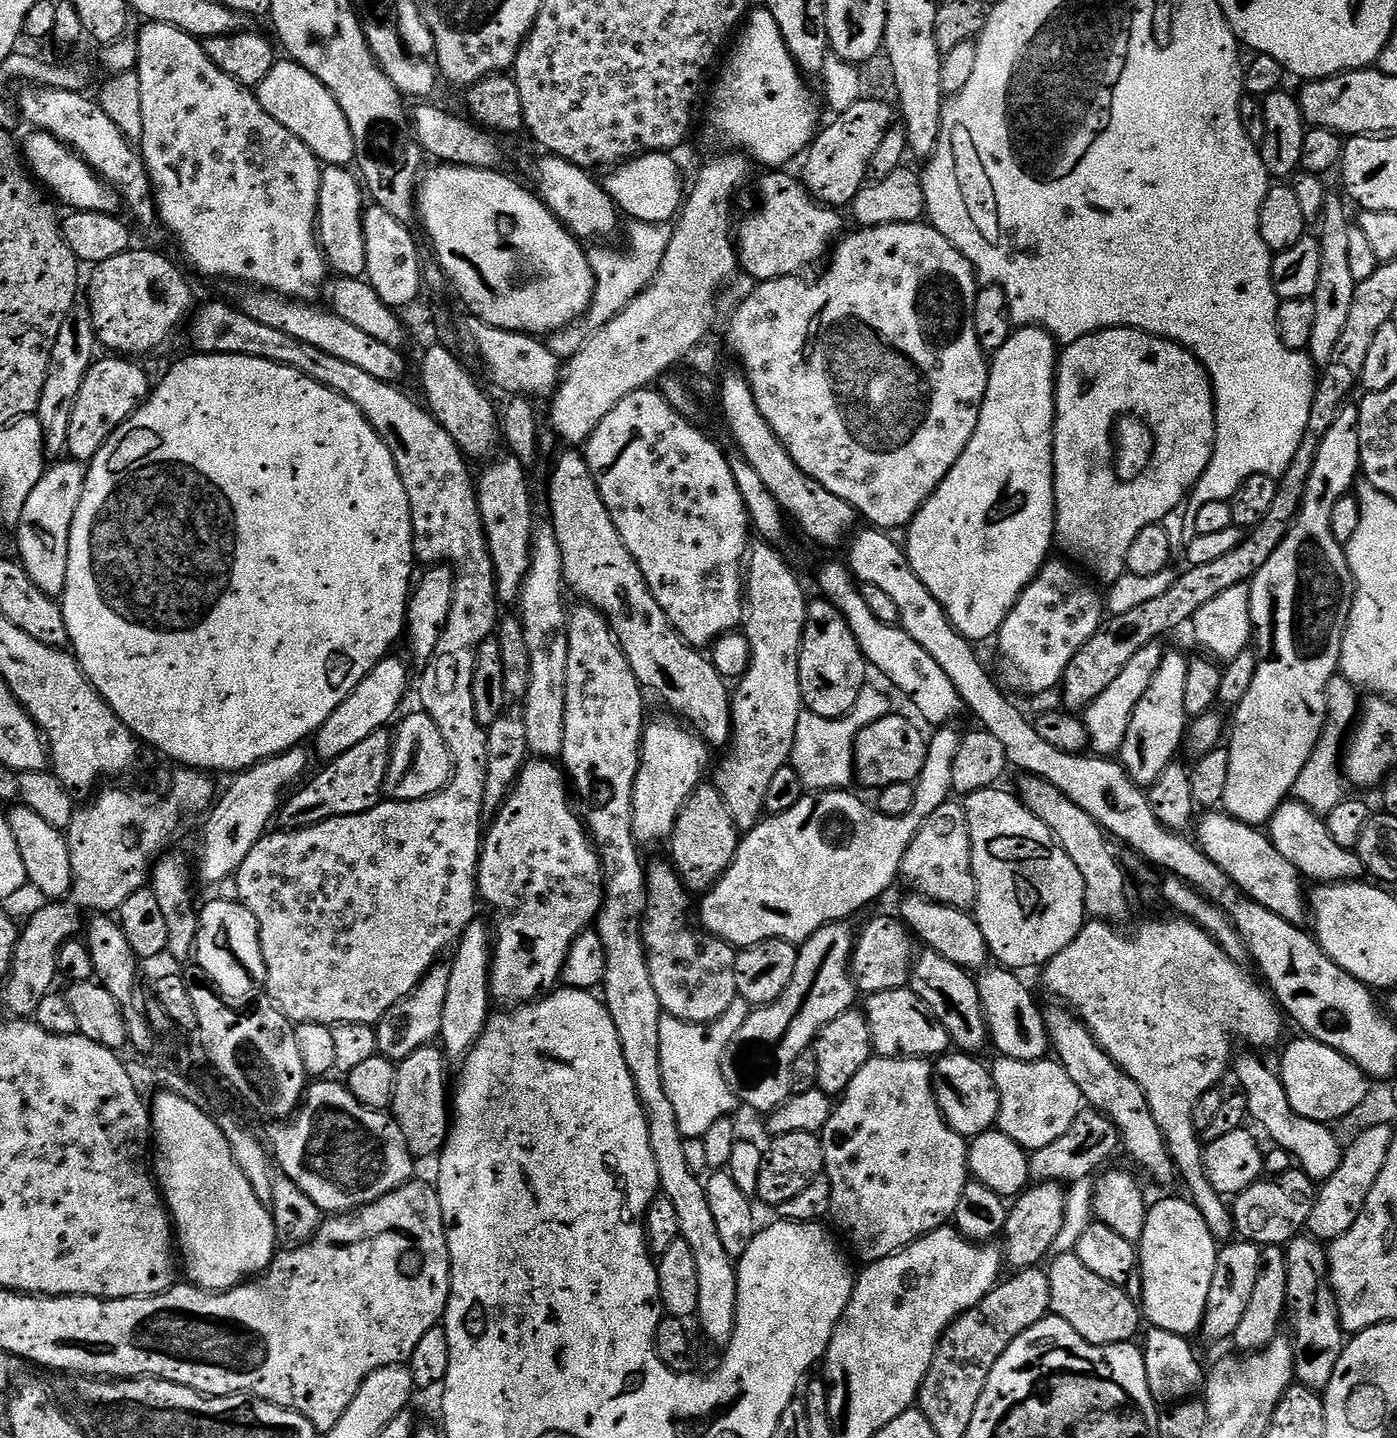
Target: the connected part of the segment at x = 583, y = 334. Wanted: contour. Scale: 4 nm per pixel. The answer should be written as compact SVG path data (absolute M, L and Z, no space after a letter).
M641 220L627 226L628 245L624 252L611 252L610 249L600 246L591 249L590 259L596 285L592 291L592 305L587 312L571 328L563 328L561 332L553 332L547 337L548 348L562 362L568 361L574 353L582 350L585 339L610 323L656 276L658 266L666 254L668 239L672 237L672 228L668 224L647 224Z

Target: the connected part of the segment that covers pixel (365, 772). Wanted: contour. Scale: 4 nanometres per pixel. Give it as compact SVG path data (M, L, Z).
M381 730L370 734L370 738L362 738L362 742L358 742L358 746L346 750L346 754L327 761L323 765L324 769L312 781L309 779L307 783L300 786L305 786L305 788L297 787L281 803L278 809L279 827L284 830L309 828L315 824L326 822L330 818L368 812L375 804L381 803L384 775L392 753L392 741L393 737L387 731Z

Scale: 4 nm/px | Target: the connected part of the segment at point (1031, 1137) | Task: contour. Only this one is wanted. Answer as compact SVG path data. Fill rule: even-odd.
M1003 1058L997 1059L997 1061L996 1065L994 1063L991 1065L990 1071L1000 1099L995 1122L998 1131L1006 1134L1006 1138L1014 1138L1014 1142L1018 1142L1018 1146L1022 1146L1026 1150L1035 1150L1042 1146L1050 1146L1050 1142L1058 1142L1058 1138L1062 1138L1062 1134L1066 1134L1066 1130L1070 1130L1074 1118L1082 1111L1080 1091L1078 1086L1074 1086L1070 1074L1066 1074L1064 1067L1052 1058L1034 1062L1018 1062Z

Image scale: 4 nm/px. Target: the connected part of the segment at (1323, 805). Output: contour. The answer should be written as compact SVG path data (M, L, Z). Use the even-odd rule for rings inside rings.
M1339 674L1332 676L1326 686L1326 698L1328 699L1328 721L1324 723L1322 734L1318 738L1318 746L1310 754L1310 762L1302 766L1302 774L1298 774L1298 782L1294 782L1292 796L1295 803L1305 804L1311 812L1324 818L1338 802L1345 799L1345 781L1342 779L1342 749L1346 744L1346 737L1353 727L1361 707L1362 698L1358 690L1345 676Z

